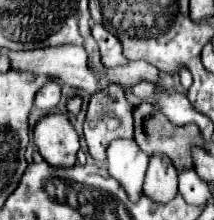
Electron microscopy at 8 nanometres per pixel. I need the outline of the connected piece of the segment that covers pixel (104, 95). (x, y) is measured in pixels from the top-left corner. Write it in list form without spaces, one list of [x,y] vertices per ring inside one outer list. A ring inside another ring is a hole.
[[[112,84],[106,90],[98,90],[92,94],[86,122],[84,122],[84,138],[94,160],[106,160],[106,148],[116,138],[132,138],[132,106],[124,96],[124,88]]]

